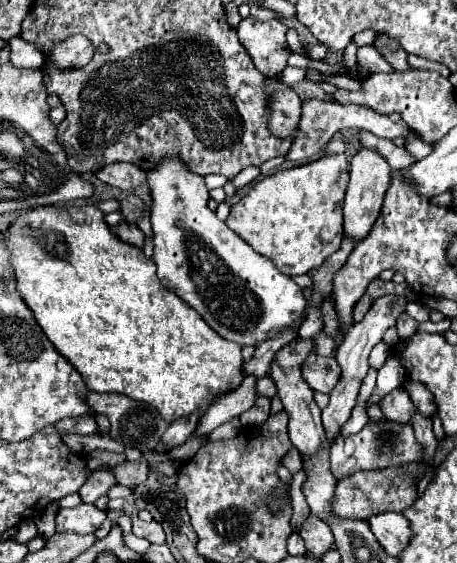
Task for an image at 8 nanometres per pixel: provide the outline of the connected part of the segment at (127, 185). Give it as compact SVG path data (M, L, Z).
M113 163L103 167L99 173L95 173L99 181L111 185L111 187L119 187L119 189L135 189L141 183L145 183L145 171L137 169L131 163Z

